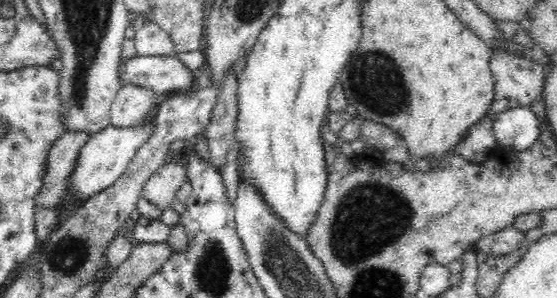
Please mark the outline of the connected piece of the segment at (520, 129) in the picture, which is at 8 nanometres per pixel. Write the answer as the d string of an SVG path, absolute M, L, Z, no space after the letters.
M515 107L498 113L494 117L493 133L498 147L512 151L528 150L539 139L541 119L527 107Z

